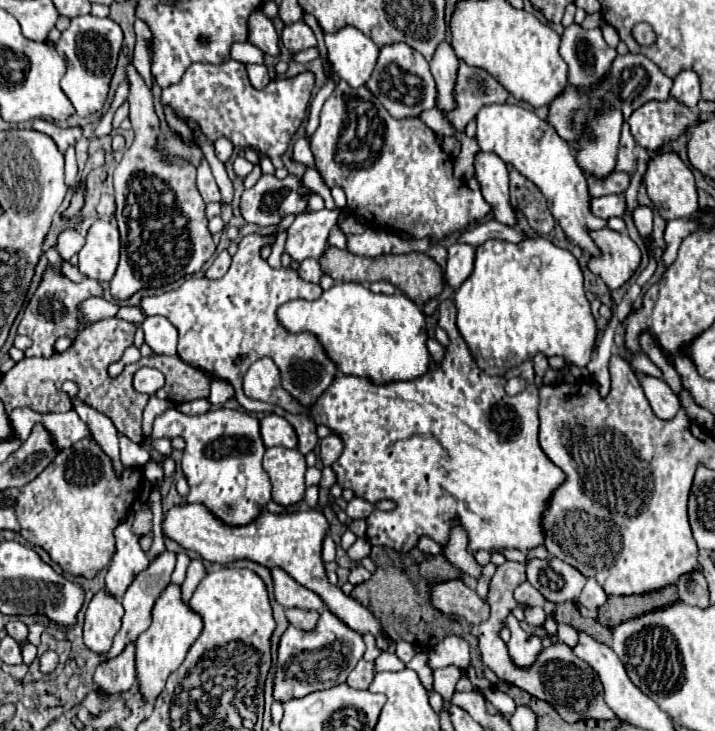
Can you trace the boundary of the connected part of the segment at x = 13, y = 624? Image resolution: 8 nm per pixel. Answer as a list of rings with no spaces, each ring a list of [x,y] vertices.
[[[9,621],[5,627],[7,627],[7,633],[9,633],[17,643],[21,643],[23,639],[27,639],[27,625],[25,625],[23,621]]]

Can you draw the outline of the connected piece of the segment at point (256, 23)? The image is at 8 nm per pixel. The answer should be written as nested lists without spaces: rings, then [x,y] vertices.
[[[255,11],[249,19],[249,41],[261,51],[265,51],[267,55],[273,55],[273,57],[281,55],[279,35],[275,33],[273,23],[261,11]]]

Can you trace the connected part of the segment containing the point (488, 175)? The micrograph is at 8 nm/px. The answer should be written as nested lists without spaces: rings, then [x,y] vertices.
[[[479,151],[475,155],[475,177],[485,201],[493,207],[495,219],[515,227],[517,219],[509,203],[509,171],[505,161],[497,153]]]

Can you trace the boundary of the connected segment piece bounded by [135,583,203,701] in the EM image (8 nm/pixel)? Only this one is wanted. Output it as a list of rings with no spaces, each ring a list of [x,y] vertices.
[[[169,583],[153,607],[153,623],[135,641],[139,689],[147,701],[157,699],[157,695],[163,691],[167,677],[183,663],[189,647],[201,635],[201,629],[203,629],[203,619],[199,617],[199,613],[191,611],[191,607],[181,599],[181,585]]]

